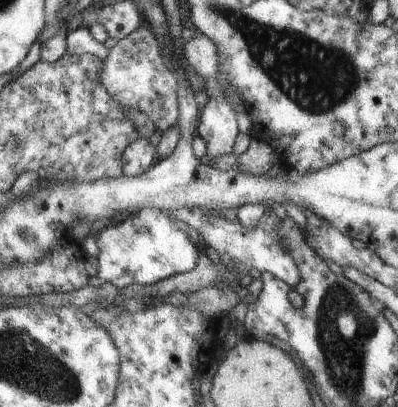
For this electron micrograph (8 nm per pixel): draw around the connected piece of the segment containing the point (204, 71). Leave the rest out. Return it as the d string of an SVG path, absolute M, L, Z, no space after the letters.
M195 31L191 39L184 42L183 57L189 68L203 80L209 82L218 77L216 46L199 31Z

